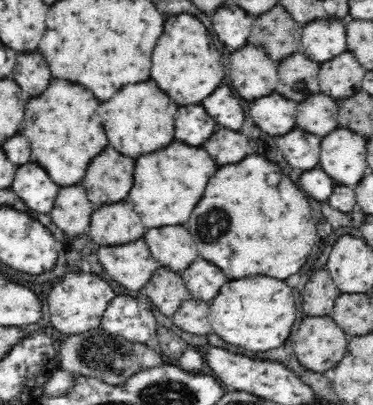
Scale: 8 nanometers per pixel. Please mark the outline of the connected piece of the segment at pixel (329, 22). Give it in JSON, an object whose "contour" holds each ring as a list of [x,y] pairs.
{"contour":[[[316,19],[304,24],[298,48],[321,63],[347,51],[346,24],[349,19]]]}

